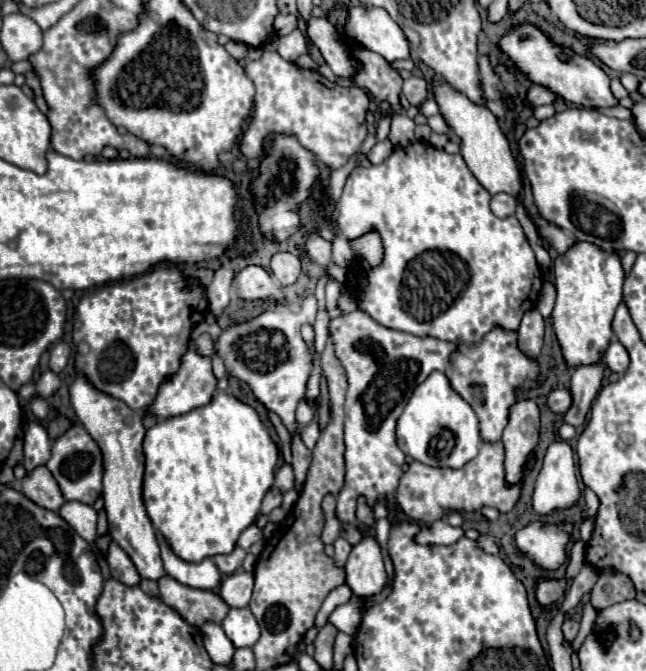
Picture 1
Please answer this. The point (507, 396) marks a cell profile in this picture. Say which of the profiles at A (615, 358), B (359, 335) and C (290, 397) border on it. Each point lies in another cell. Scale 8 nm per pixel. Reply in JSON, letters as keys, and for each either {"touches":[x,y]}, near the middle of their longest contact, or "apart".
{"A":"apart","B":{"touches":[449,358]},"C":"apart"}

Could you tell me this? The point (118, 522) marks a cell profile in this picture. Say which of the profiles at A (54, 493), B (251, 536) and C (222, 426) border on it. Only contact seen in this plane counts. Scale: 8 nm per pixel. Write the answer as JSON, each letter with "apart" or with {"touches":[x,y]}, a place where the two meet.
{"A":"apart","B":"apart","C":{"touches":[142,483]}}

